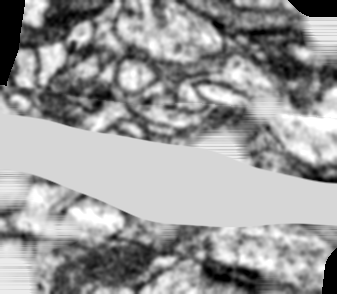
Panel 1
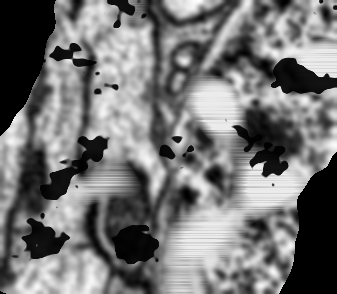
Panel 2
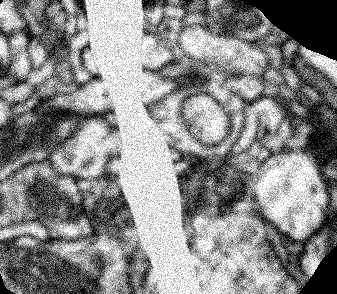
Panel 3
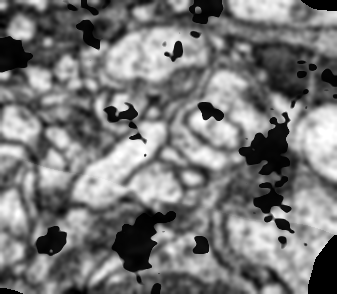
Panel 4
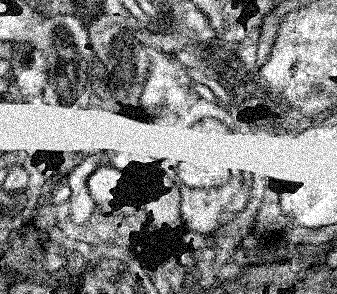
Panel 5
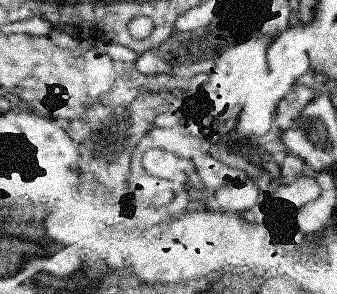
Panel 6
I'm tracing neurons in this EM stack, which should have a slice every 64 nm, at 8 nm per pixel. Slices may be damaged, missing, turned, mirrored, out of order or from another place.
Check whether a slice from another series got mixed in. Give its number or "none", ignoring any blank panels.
2

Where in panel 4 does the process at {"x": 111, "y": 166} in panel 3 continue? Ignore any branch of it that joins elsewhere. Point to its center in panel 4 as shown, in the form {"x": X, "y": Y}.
{"x": 188, "y": 177}

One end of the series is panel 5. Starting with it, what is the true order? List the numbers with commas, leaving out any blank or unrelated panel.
5, 3, 4, 1, 6

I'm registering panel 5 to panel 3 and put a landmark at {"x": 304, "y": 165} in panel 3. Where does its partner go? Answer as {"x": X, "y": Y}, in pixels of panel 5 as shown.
{"x": 316, "y": 218}

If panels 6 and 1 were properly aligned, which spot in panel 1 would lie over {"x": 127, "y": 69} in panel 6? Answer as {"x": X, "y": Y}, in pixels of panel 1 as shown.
{"x": 196, "y": 248}

